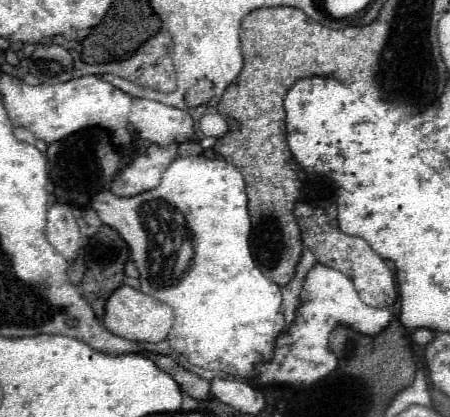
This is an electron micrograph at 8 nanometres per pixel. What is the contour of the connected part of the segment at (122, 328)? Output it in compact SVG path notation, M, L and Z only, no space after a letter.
M121 286L107 300L103 324L109 332L113 332L121 338L127 338L127 340L161 342L167 338L167 334L173 326L173 320L175 320L175 314L167 304L163 304L163 302L155 300L153 296L147 296L141 290L135 290L131 286Z

